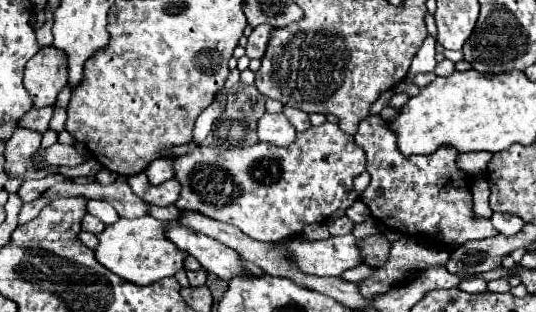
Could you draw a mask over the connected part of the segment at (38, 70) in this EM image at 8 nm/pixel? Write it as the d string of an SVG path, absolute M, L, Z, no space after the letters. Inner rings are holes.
M43 46L25 66L25 88L33 96L33 106L53 106L59 90L69 80L67 54L53 46Z

